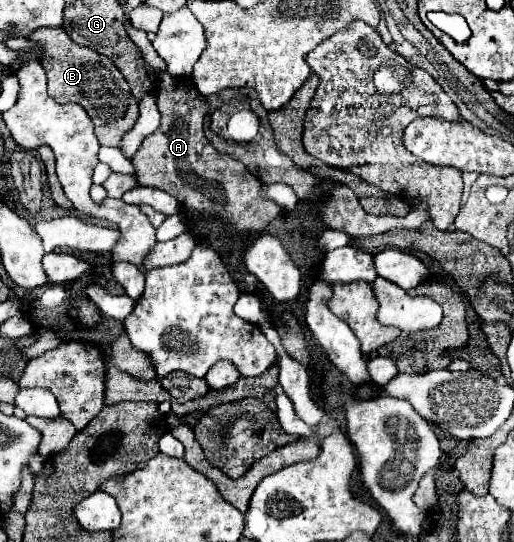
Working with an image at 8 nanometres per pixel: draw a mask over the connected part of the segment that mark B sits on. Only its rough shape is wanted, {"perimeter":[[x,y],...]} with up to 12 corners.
{"perimeter":[[40,27],[56,103],[82,105],[100,145],[118,147],[138,101],[108,57]]}

